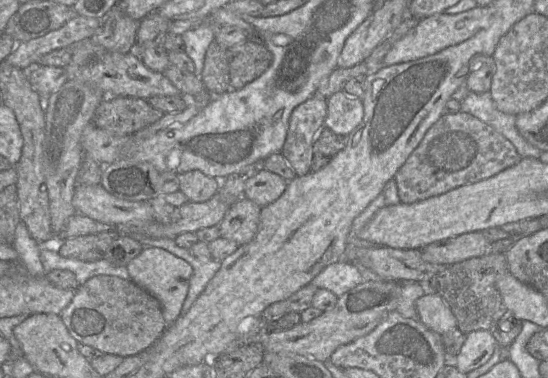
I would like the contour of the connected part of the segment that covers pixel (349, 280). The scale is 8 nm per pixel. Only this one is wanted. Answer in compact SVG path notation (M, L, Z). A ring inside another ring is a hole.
M342 258L326 266L309 284L327 289L339 297L364 281L361 271L352 262Z

